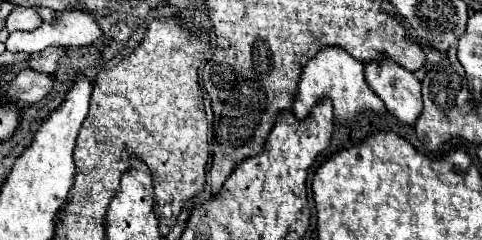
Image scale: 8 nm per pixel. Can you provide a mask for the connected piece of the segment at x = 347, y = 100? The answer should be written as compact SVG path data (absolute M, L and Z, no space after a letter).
M338 47L322 49L312 61L304 65L300 85L298 85L298 97L294 103L296 119L304 121L324 97L330 99L334 105L334 119L338 125L354 123L360 113L382 115L386 111L380 97L374 91L370 91L370 87L364 81L364 65L354 57L350 57L346 51L340 51Z

